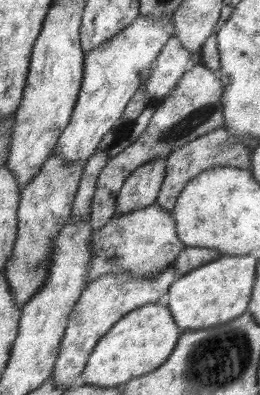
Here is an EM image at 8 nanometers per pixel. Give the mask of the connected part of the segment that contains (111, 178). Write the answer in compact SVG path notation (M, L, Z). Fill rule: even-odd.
M202 63L193 65L183 75L179 83L166 95L159 107L153 113L147 127L132 143L127 142L119 147L101 175L98 177L97 189L92 203L93 233L101 230L116 216L117 201L122 187L128 177L139 167L155 158L168 158L171 152L181 148L195 138L211 133L219 128L225 128L225 114L223 105L223 80Z

